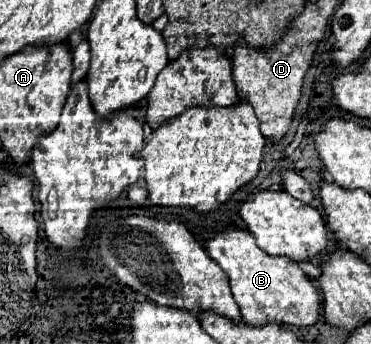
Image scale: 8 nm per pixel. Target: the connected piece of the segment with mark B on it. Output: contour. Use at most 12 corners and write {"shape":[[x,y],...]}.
{"shape":[[226,229],[206,251],[246,325],[310,327],[320,295],[296,263]]}

